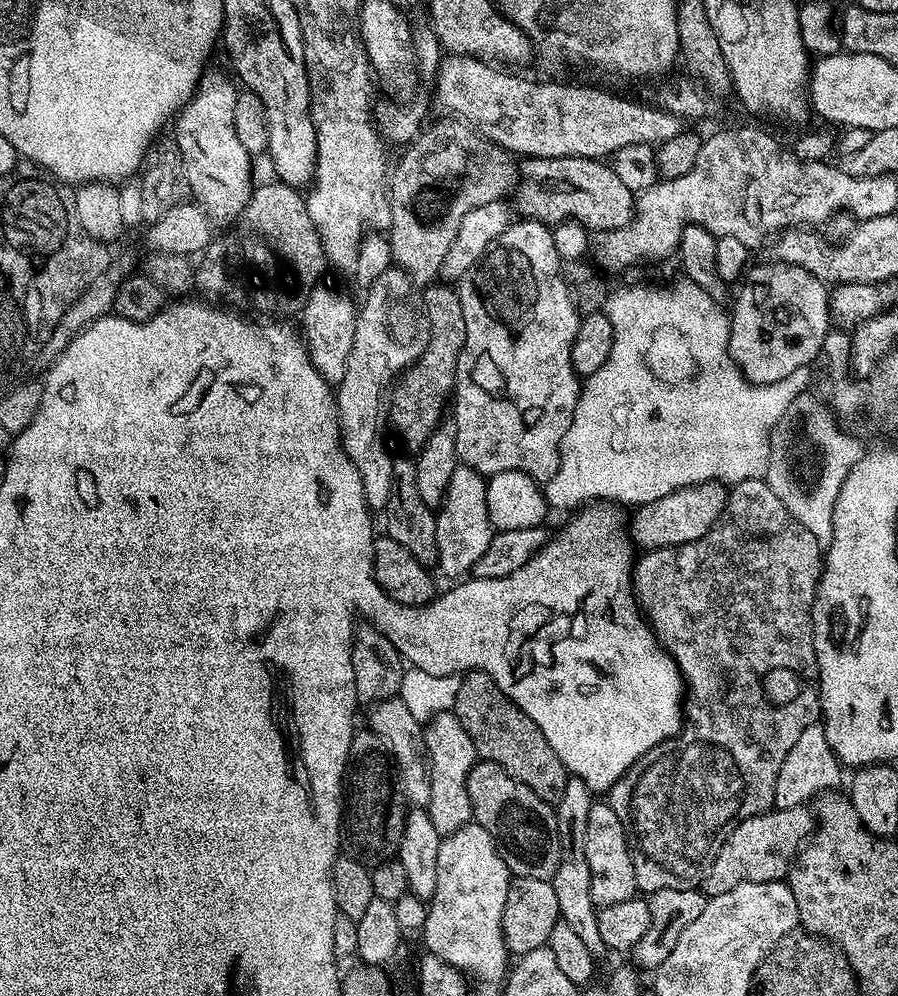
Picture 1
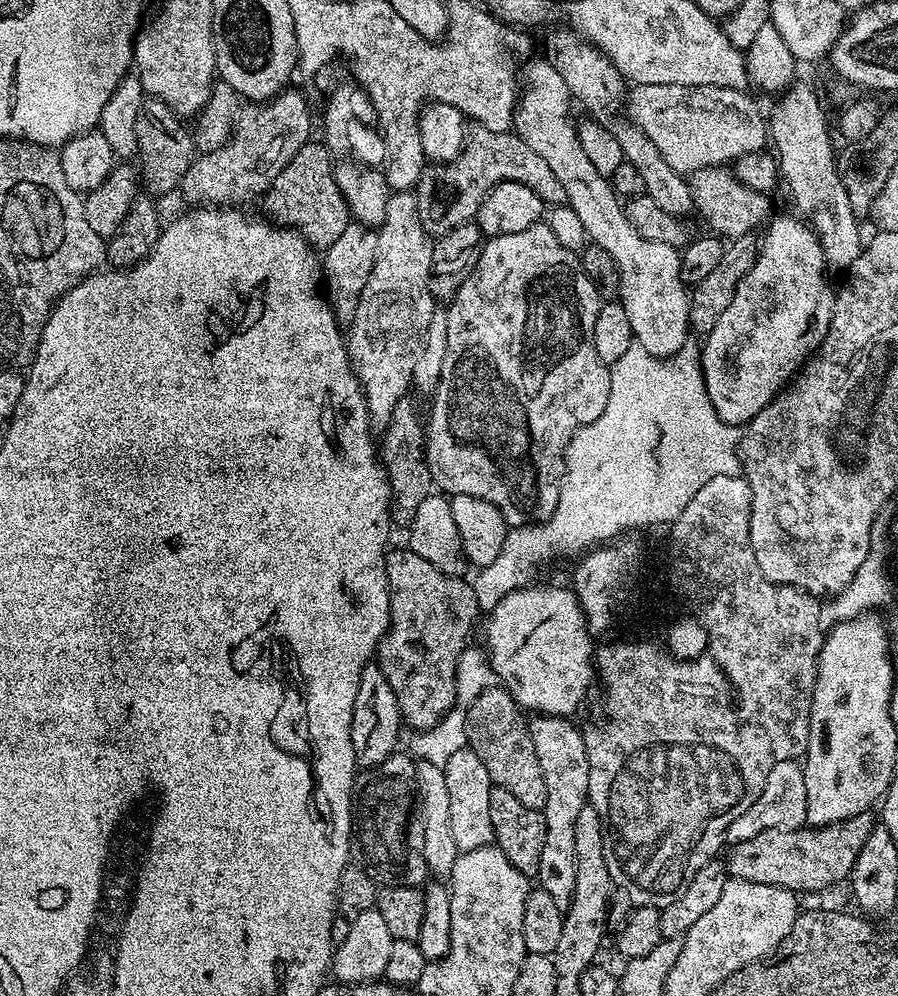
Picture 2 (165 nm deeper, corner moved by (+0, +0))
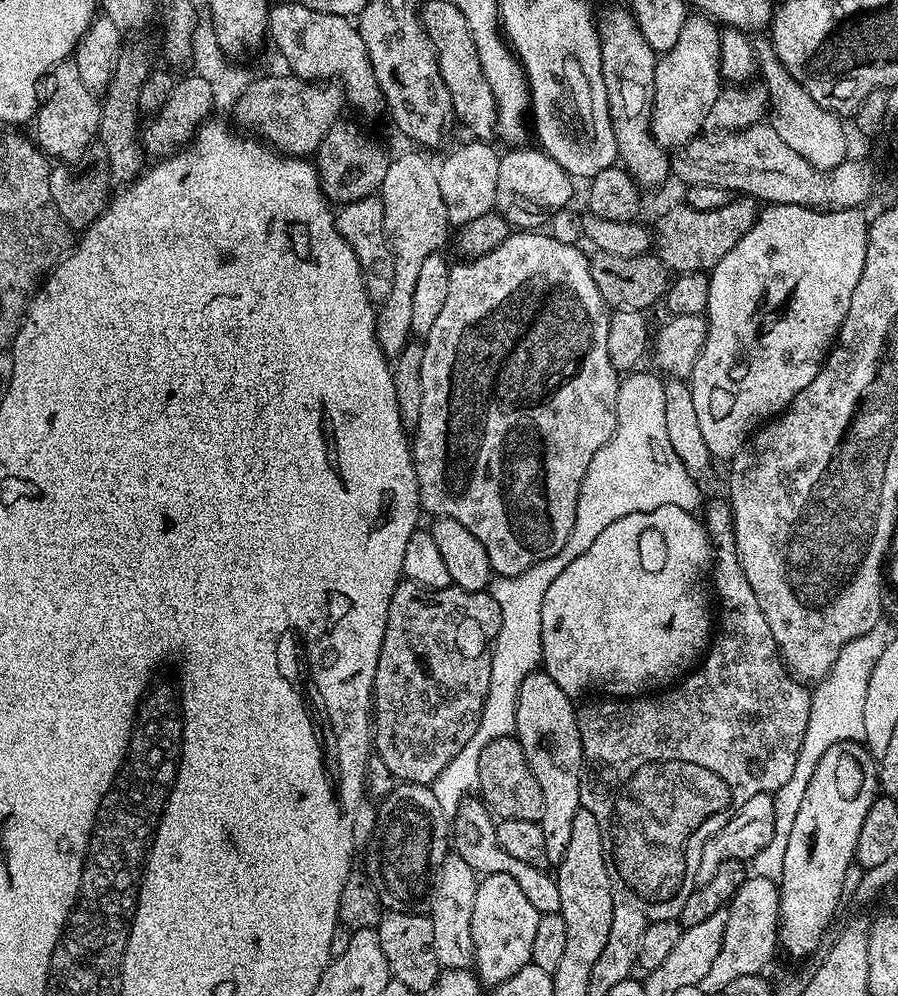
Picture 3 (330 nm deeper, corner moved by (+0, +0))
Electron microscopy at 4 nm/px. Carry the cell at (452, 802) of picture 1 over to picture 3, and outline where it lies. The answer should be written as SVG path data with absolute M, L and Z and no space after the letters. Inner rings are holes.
M469 798L460 804L456 815L450 820L450 836L454 841L455 855L466 858L466 862L477 874L489 876L490 874L510 874L514 882L522 889L522 894L530 898L530 906L541 915L546 913L559 912L558 886L555 875L551 871L526 866L526 862L518 862L511 854L506 854L496 837L497 821L491 812L488 811L487 804L480 798Z

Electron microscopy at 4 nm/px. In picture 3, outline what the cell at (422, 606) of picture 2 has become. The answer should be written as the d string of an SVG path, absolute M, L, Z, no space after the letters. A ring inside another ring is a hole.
M407 578L401 579L396 585L394 594L390 598L390 610L386 618L384 627L384 637L382 638L382 650L378 654L378 666L374 674L374 686L372 694L374 697L374 752L382 758L390 774L397 781L406 784L427 784L446 770L446 766L474 738L474 730L478 730L482 710L486 702L486 694L490 690L490 662L492 661L492 643L496 640L496 635L500 629L500 611L498 602L487 591L467 592L455 586L440 588L444 586L425 586Z

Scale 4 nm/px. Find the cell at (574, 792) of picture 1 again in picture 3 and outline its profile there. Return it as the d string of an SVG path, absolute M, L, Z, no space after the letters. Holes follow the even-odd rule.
M544 670L531 672L522 682L522 690L518 690L514 735L526 754L526 762L534 778L538 778L538 786L542 786L542 818L538 823L542 838L546 838L546 858L552 866L559 864L562 854L566 854L574 814L578 814L582 806L580 782L584 771L584 755L576 714L573 697L560 690L558 683Z

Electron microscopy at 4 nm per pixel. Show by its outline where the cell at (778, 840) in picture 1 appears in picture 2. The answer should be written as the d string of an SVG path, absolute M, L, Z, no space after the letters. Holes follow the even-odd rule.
M866 811L836 824L775 828L763 832L731 849L732 853L726 859L726 871L733 880L762 882L797 894L832 888L851 877L855 862L872 834L872 816L871 811Z

